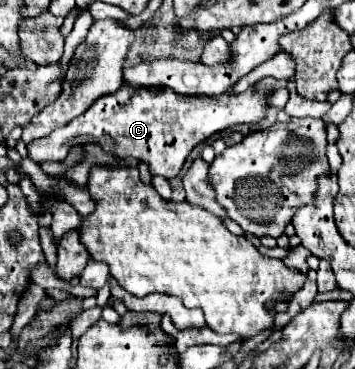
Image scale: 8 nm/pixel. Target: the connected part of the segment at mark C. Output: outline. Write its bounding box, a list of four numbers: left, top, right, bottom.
[28,85,274,179]

